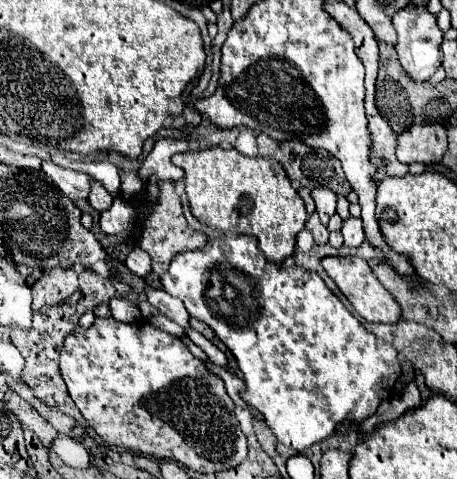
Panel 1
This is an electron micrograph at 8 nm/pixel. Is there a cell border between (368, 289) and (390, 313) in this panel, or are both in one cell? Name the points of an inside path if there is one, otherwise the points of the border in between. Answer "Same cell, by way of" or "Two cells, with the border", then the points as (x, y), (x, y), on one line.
Same cell, by way of (388, 315)

